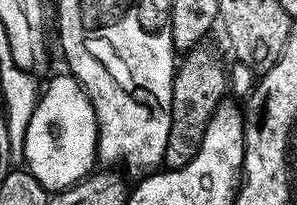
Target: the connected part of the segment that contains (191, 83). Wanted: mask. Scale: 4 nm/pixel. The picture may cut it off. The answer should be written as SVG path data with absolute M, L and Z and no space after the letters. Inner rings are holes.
M198 47L184 54L185 62L176 66L173 74L173 98L171 99L171 131L167 135L167 151L163 162L166 170L182 169L199 155L203 137L215 115L215 111L226 100L230 88L227 65L211 50Z

